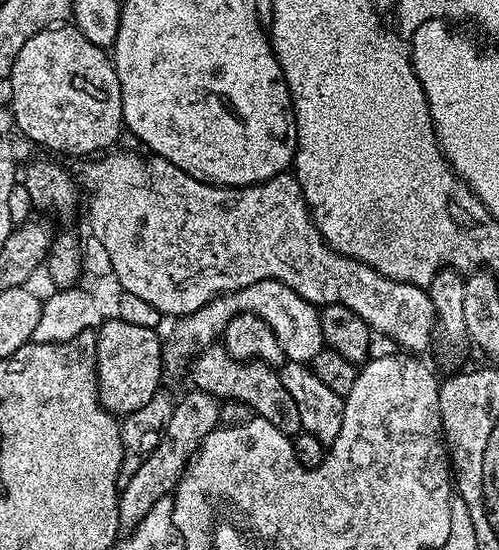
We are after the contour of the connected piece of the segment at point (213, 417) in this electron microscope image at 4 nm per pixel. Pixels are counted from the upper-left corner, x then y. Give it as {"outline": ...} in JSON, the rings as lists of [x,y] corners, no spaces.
{"outline":[[[189,389],[189,392],[173,404],[173,412],[165,426],[165,432],[161,434],[159,445],[142,463],[135,473],[124,480],[120,488],[117,500],[119,501],[120,530],[128,533],[139,525],[155,501],[172,496],[177,490],[177,482],[185,474],[186,467],[192,461],[193,456],[201,448],[201,440],[205,439],[220,424],[221,403],[214,395],[208,395],[205,391]]]}

